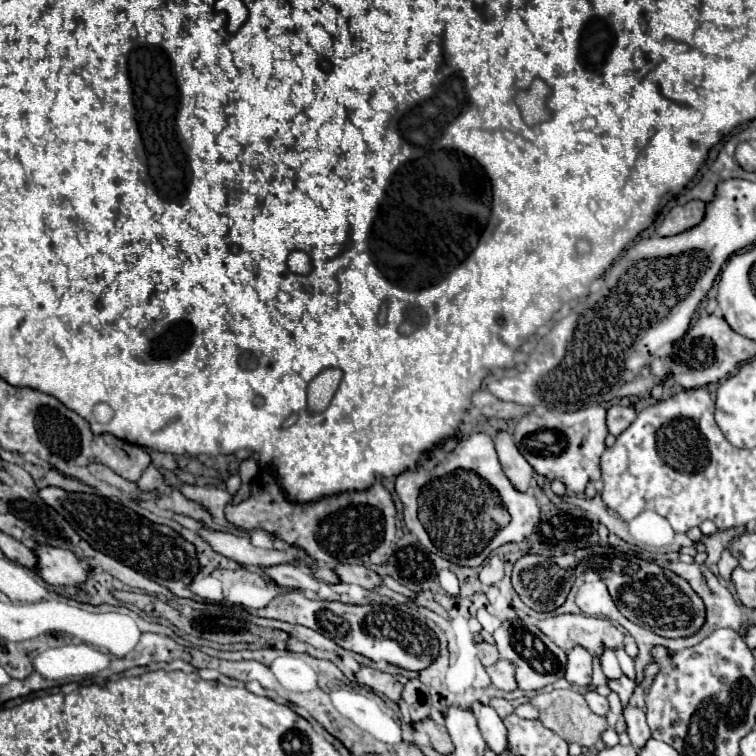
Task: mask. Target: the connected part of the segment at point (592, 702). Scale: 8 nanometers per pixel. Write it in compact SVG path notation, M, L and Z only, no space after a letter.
M588 690L588 692L584 694L584 698L586 698L588 706L592 708L592 712L596 712L596 714L600 714L600 716L606 716L606 712L608 712L608 700L606 700L604 696L600 696L600 694L594 692L594 690Z

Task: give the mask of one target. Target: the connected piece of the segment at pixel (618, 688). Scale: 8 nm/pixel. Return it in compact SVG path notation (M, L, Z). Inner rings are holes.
M622 674L622 676L616 678L616 680L608 680L608 688L614 690L614 692L620 696L622 706L628 704L628 700L630 700L630 696L632 696L632 692L634 692L634 686L636 686L636 682L630 680L626 674Z

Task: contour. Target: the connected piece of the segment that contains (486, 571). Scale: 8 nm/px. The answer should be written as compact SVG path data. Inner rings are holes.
M490 558L484 564L482 572L480 572L480 582L482 584L496 584L496 582L502 580L502 576L504 576L504 564L502 564L502 560L500 558Z

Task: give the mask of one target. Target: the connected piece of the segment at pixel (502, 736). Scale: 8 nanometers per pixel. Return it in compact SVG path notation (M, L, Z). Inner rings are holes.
M480 704L478 708L474 708L476 712L476 720L478 720L478 728L486 740L486 744L500 754L506 748L506 728L500 720L500 716L496 714L496 710L492 706Z

